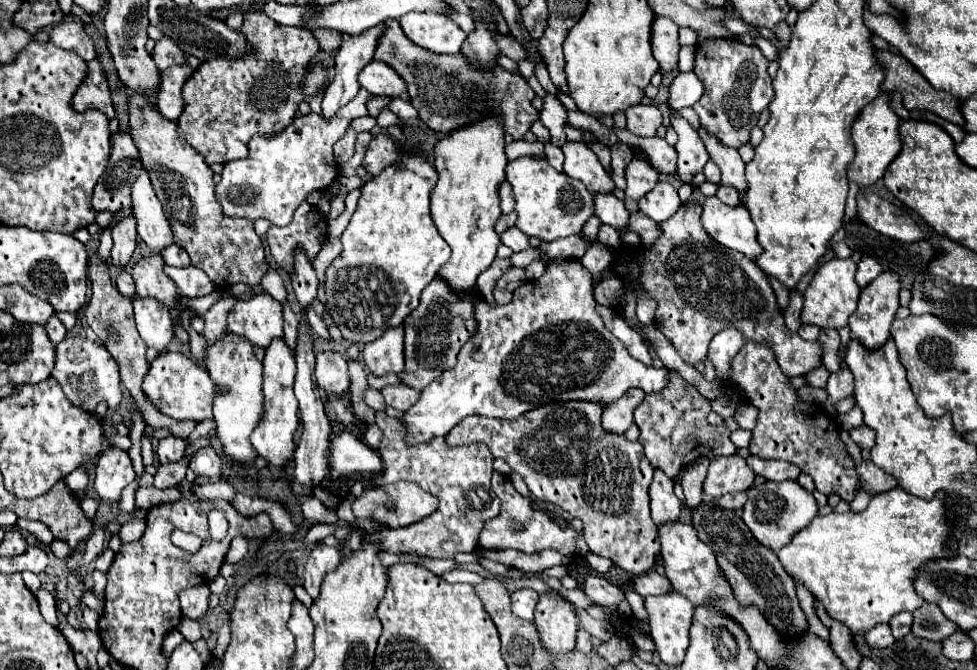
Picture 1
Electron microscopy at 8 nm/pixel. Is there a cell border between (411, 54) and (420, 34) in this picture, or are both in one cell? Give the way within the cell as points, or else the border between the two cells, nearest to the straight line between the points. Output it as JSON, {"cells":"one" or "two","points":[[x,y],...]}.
{"cells":"two","points":[[399,20],[399,24],[406,37],[409,37],[410,41],[413,41],[416,45],[439,54],[455,55],[461,52]]}

